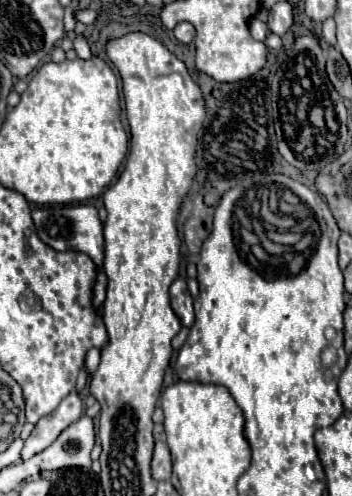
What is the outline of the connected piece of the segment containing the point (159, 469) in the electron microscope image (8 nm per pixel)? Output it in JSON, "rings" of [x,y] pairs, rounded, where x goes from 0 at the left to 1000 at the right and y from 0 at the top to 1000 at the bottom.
{"rings":[[[440,891],[429,952],[435,952],[440,968],[480,968],[486,964],[486,915],[480,915],[474,895],[463,895],[463,891]]]}

